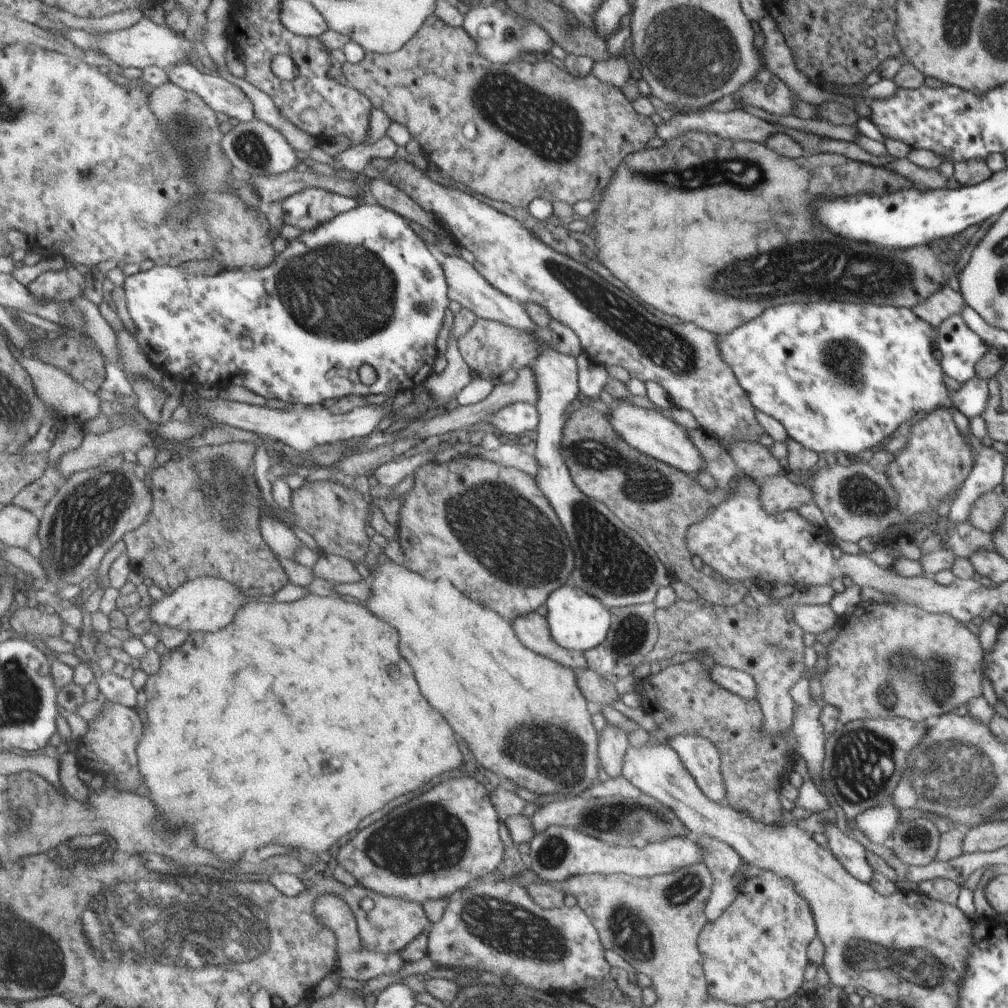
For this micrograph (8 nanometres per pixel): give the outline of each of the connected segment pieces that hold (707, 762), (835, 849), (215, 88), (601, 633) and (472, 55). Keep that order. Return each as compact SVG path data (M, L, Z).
M699 735L666 737L666 743L677 753L682 765L691 775L705 798L723 804L729 794L721 776L720 750Z
M827 826L823 835L827 839L827 849L843 865L843 868L858 881L868 884L875 871L871 868L868 858L865 856L867 850L857 843L857 841L846 837L836 826Z
M190 61L179 62L170 71L169 80L186 91L198 94L216 112L243 122L254 119L253 102L239 86L214 73L207 75L201 70L199 72L195 66Z
M569 578L546 599L545 620L550 637L557 646L582 653L603 643L610 628L610 610L595 597L577 588L574 581Z
M431 15L426 23L417 31L417 34L395 54L379 54L365 51L364 58L357 62L345 62L343 64L343 77L348 80L351 88L366 94L376 108L386 113L392 121L398 122L409 129L412 138L416 139L423 148L423 153L429 162L435 163L440 171L452 180L463 183L477 193L482 193L495 201L507 202L515 208L527 208L533 199L543 199L551 204L563 201L567 204L575 204L579 200L599 202L602 200L602 191L610 184L615 176L619 164L627 155L645 149L645 144L657 135L656 126L648 116L637 114L631 106L631 102L621 93L620 89L597 80L593 75L585 75L575 78L565 69L557 68L555 64L542 59L536 62L517 59L503 64L493 64L487 58L483 58L477 52L477 46L473 43L462 27L452 27L437 15Z

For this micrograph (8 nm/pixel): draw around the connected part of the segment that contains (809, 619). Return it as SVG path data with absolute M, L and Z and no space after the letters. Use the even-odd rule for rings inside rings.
M787 605L791 612L794 621L801 626L803 632L809 632L815 636L819 632L825 632L833 628L833 625L839 623L845 617L840 618L837 616L829 605Z

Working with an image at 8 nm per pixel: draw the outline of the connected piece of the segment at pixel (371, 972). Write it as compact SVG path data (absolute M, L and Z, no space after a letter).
M322 894L316 898L312 907L318 922L339 936L340 959L339 972L337 973L339 976L365 982L371 978L377 978L381 974L391 974L391 972L401 970L404 960L399 953L375 953L374 950L368 951L362 946L356 914L341 895Z

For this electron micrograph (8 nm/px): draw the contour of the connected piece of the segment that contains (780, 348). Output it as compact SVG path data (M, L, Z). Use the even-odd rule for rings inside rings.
M809 302L809 304L783 304L779 308L771 308L769 312L762 312L755 320L745 323L741 327L737 327L729 334L723 335L717 342L717 356L719 359L731 369L731 372L737 379L737 383L741 389L747 394L747 399L753 409L758 409L768 414L773 420L776 420L783 426L787 437L793 439L803 448L812 450L816 453L834 454L843 452L843 454L851 454L856 456L859 452L871 449L871 446L879 444L883 438L887 438L901 422L909 420L911 416L915 416L917 412L931 412L936 409L947 409L948 411L958 411L965 417L980 416L984 409L986 400L988 399L988 390L986 381L974 377L969 388L973 391L973 398L961 396L955 392L949 392L943 384L943 374L941 374L941 364L937 364L937 360L931 356L933 354L933 342L938 340L935 326L931 326L921 317L917 318L916 314L911 314L911 309L905 307L897 308L889 305L859 306L859 304L843 303L843 302Z

